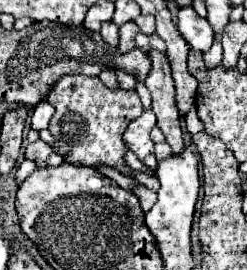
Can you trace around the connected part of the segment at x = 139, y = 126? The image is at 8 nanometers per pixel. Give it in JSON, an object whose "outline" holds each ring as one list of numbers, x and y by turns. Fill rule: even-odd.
{"outline":[[144,111,138,119,134,119,124,132,123,140,127,148,132,150,138,159,152,171,156,171,158,163,154,154,154,143,150,139,150,131,156,125,154,111]]}

